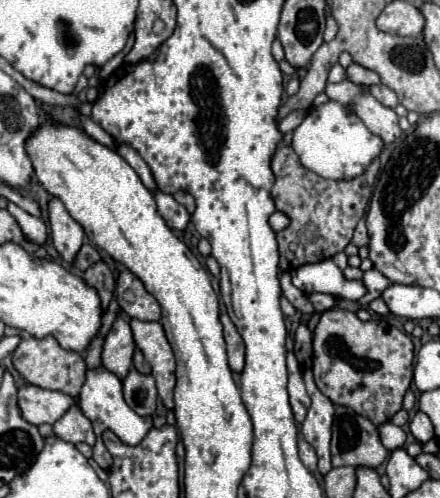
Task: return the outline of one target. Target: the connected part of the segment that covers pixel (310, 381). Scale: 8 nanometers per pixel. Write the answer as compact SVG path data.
M311 368L304 370L304 381L306 381L308 395L312 397L312 405L308 409L308 415L306 415L304 423L300 425L300 431L302 431L302 437L316 449L316 453L318 453L318 469L324 475L324 473L328 473L332 469L330 427L332 427L334 405L326 395L322 395L318 391Z

